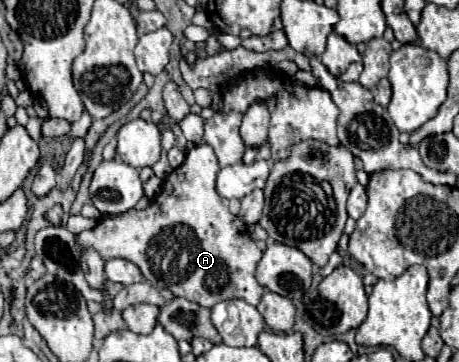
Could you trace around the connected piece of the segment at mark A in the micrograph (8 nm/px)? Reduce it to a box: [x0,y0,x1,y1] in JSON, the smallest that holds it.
[77,144,263,308]

